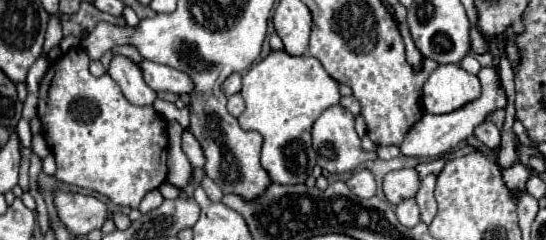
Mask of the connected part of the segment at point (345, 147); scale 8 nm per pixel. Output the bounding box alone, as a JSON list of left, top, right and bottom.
[312,106,377,172]

